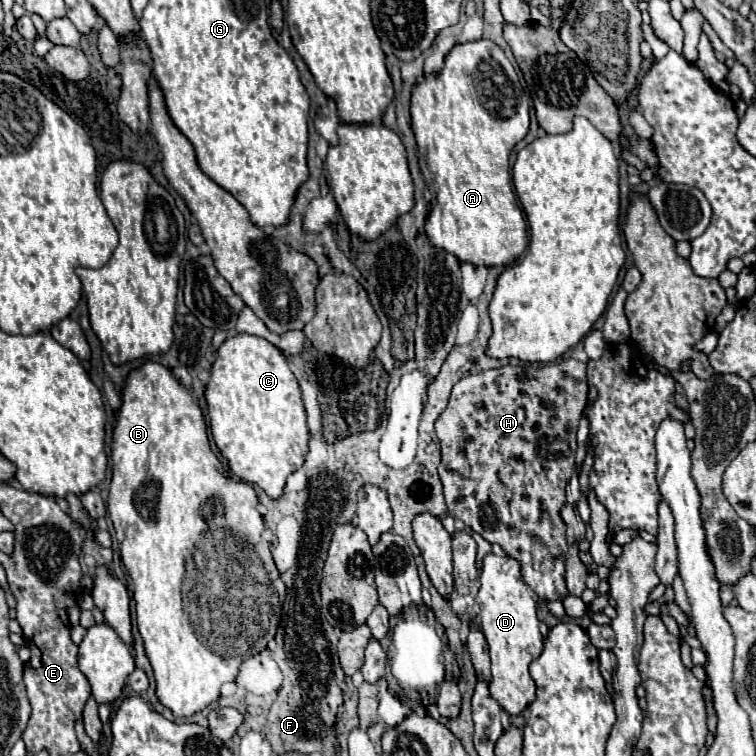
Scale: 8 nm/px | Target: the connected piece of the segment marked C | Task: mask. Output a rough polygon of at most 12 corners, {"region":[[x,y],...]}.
{"region":[[263,337],[225,339],[205,389],[233,477],[283,495],[309,441]]}

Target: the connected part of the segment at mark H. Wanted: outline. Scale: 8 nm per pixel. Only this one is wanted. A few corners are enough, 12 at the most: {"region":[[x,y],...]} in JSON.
{"region":[[585,363],[461,379],[449,515],[565,599]]}

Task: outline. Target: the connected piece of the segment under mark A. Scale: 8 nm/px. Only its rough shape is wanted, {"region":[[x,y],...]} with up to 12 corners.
{"region":[[489,39],[415,85],[429,243],[511,265],[529,101]]}

